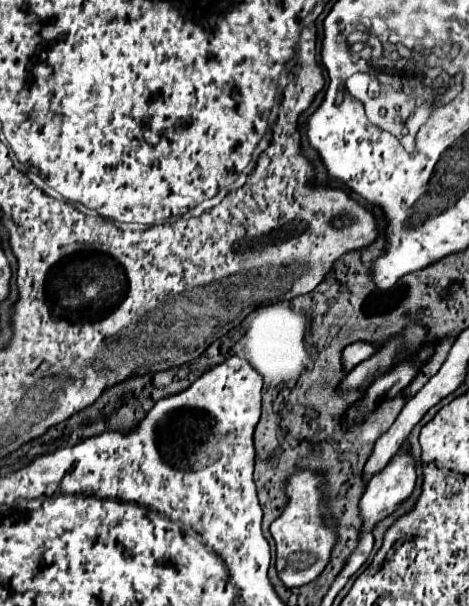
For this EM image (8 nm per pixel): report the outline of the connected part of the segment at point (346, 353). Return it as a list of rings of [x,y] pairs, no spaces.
[[[358,341],[354,345],[348,345],[344,351],[342,351],[342,367],[346,369],[346,373],[356,367],[360,361],[364,359],[370,359],[372,355],[376,353],[376,345],[370,345],[366,341]]]

